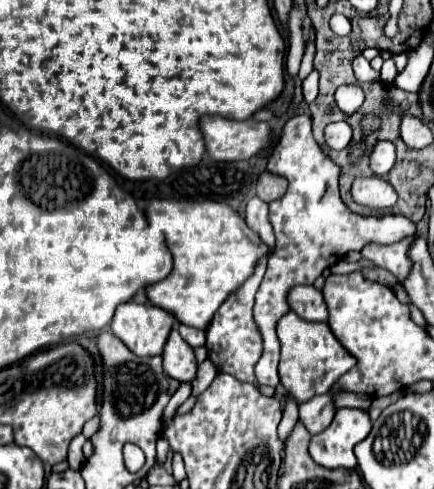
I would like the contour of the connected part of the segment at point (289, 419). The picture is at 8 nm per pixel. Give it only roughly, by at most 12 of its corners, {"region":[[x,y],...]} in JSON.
{"region":[[285,395],[283,419],[279,423],[279,437],[291,433],[297,423],[297,403]]}

